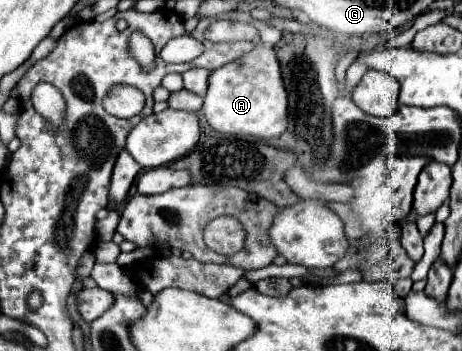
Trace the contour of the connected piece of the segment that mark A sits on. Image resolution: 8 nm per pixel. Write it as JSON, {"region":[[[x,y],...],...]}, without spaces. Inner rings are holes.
{"region":[[[257,43],[253,51],[241,59],[211,71],[203,97],[203,115],[217,133],[255,135],[261,139],[279,137],[287,129],[287,93],[275,51]]]}

